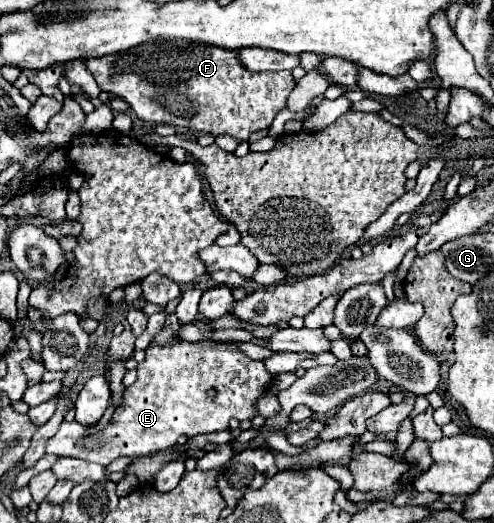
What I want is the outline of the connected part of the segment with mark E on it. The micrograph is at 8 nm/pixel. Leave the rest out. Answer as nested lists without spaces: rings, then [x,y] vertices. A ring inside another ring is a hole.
[[[172,340],[168,346],[154,346],[150,344],[146,348],[144,362],[136,368],[138,378],[136,382],[124,390],[122,404],[114,410],[114,416],[106,428],[96,426],[82,426],[78,422],[62,422],[56,436],[50,438],[46,452],[54,456],[72,456],[88,462],[96,462],[102,466],[108,466],[118,456],[148,456],[156,450],[166,450],[176,444],[180,436],[194,438],[198,434],[210,434],[228,430],[230,418],[252,420],[256,416],[256,400],[270,390],[274,384],[274,376],[266,370],[264,362],[252,360],[242,350],[238,350],[234,344],[218,342],[216,346],[200,346],[184,340]],[[208,390],[216,390],[216,396],[210,398]]]

